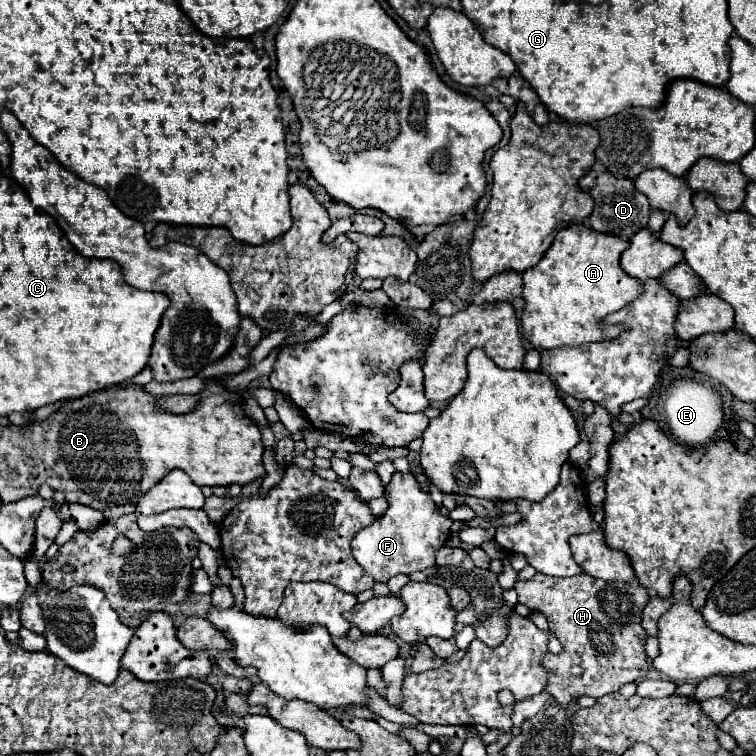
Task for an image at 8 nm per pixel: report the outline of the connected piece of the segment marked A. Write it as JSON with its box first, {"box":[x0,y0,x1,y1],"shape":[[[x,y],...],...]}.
{"box":[521,225,643,349],"shape":[[[569,225],[561,229],[553,241],[553,245],[545,251],[543,259],[527,269],[523,273],[523,299],[525,299],[525,309],[521,315],[521,327],[523,327],[523,337],[537,349],[555,349],[561,345],[583,345],[583,343],[593,343],[593,341],[611,341],[617,335],[623,333],[623,327],[615,325],[603,325],[603,319],[631,303],[635,297],[643,293],[641,281],[635,277],[627,275],[621,265],[621,253],[629,247],[629,241],[623,237],[615,235],[603,235],[595,233],[585,225]]]}

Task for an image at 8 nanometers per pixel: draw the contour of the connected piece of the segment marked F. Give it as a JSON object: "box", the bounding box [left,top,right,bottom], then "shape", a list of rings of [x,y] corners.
{"box":[351,473,453,583],"shape":[[[395,473],[391,483],[385,487],[385,499],[389,501],[387,513],[377,517],[373,525],[359,531],[351,541],[355,561],[381,583],[387,583],[399,573],[411,575],[413,571],[433,567],[435,553],[449,539],[453,525],[447,515],[439,513],[431,495],[421,491],[413,473]]]}

